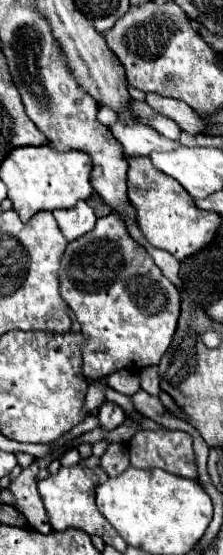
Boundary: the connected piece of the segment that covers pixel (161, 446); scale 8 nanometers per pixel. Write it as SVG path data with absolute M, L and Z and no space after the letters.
M138 431L128 441L130 465L136 469L160 467L168 473L196 479L196 455L192 437L184 431Z

